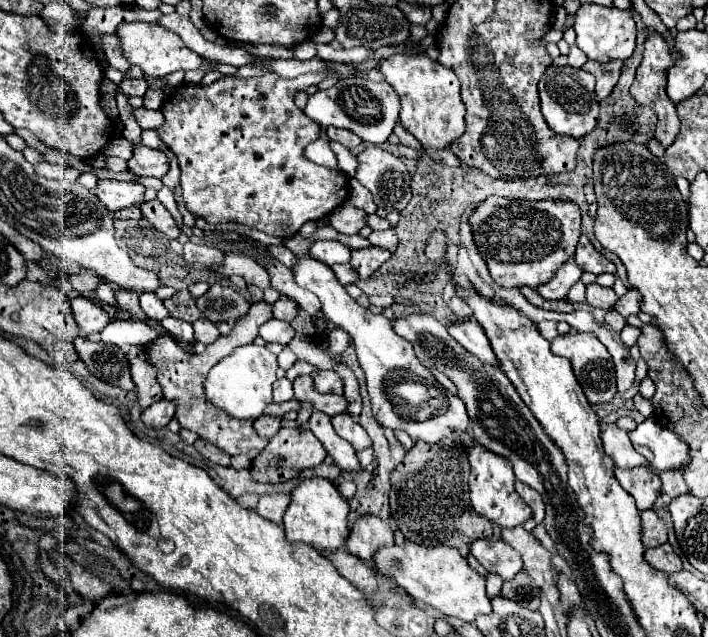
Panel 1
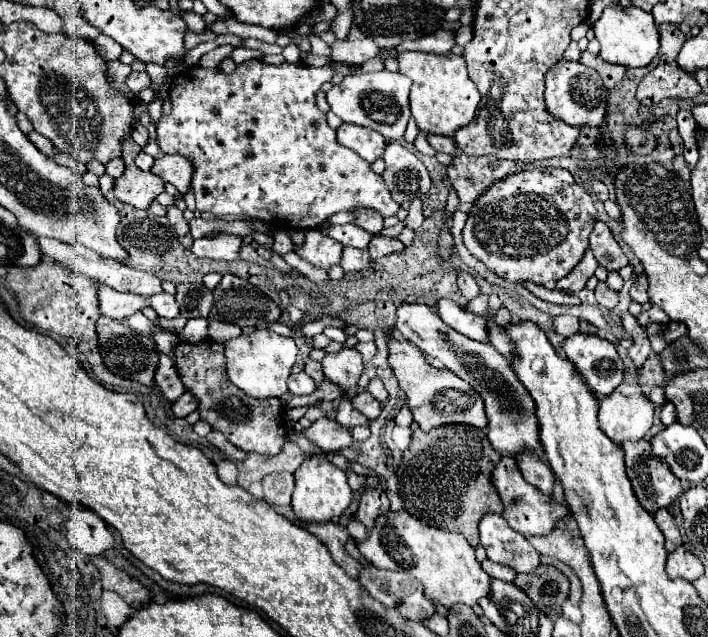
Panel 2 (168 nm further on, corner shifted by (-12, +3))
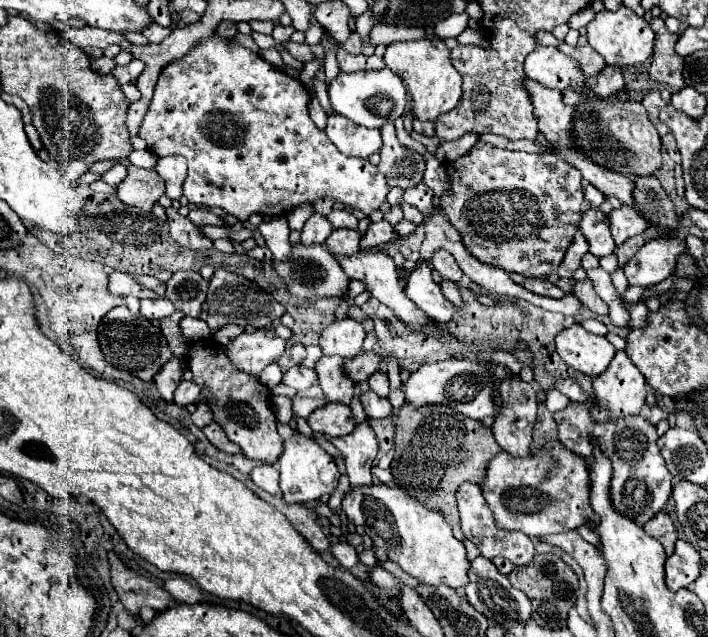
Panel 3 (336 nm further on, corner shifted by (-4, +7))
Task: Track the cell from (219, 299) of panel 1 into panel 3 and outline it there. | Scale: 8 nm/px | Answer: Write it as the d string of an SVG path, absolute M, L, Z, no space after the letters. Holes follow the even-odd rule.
M218 268L210 280L210 286L208 286L208 296L204 300L204 306L202 306L202 314L200 318L204 322L208 322L210 330L216 332L220 330L220 326L224 324L240 324L240 326L254 326L254 328L268 328L272 326L276 320L280 320L280 316L284 314L284 306L280 302L276 302L266 290L258 288L254 282L248 282L246 278L242 276L236 276L228 270L222 270Z

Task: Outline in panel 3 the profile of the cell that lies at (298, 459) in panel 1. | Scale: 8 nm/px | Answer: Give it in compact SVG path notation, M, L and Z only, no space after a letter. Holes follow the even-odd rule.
M328 402L308 416L308 426L314 432L326 436L346 436L354 430L354 418L348 406L336 406L336 402Z

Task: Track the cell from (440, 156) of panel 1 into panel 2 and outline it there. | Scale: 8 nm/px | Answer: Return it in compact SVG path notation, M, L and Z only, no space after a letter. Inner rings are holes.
M430 134L428 136L428 144L436 150L436 152L446 152L446 154L454 154L456 152L456 144L452 138L448 136L434 136Z

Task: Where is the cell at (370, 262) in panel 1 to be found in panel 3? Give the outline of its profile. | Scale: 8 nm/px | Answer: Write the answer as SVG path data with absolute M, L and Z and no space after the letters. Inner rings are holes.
M386 220L372 222L372 224L368 226L368 230L366 230L366 234L364 234L362 240L360 240L360 248L362 248L362 250L370 250L370 248L374 248L374 246L378 246L378 244L390 242L392 236L394 236L394 228L392 228Z

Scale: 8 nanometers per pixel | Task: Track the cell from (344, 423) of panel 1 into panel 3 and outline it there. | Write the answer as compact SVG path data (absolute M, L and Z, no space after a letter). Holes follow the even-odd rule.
M322 356L314 370L318 372L318 382L320 382L328 402L342 402L342 404L350 406L352 398L354 398L354 382L348 382L348 378L344 378L342 364L344 364L342 358L324 358Z

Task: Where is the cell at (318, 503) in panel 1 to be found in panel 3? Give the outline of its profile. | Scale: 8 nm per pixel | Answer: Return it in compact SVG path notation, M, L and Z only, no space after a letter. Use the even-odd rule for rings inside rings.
M302 434L284 442L284 452L278 458L278 470L280 470L280 488L288 504L314 502L324 494L332 494L338 486L340 476L340 470L334 464L332 456L324 452L312 438L306 438Z

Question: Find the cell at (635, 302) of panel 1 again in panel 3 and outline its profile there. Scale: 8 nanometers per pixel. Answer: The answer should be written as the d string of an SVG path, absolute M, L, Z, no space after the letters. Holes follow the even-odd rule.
M654 238L646 242L624 266L628 284L642 288L660 284L672 272L672 258L682 252L686 252L686 246L678 238Z

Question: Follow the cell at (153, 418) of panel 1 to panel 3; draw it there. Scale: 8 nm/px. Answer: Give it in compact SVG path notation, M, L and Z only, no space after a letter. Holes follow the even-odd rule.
M182 380L180 386L176 388L174 392L174 404L176 406L188 406L192 402L198 402L198 396L200 396L200 388L194 384L194 382L186 382Z

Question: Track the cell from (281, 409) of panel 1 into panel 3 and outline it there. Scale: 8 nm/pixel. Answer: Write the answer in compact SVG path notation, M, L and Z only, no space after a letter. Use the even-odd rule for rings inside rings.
M370 352L370 354L360 354L358 358L350 358L344 362L344 374L352 382L366 382L376 370L380 368L380 358Z

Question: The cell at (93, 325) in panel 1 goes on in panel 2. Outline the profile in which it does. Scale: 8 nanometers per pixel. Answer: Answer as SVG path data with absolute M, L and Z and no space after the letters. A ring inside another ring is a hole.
M100 286L98 292L98 300L100 300L100 312L104 316L116 318L116 320L124 320L132 314L136 314L138 310L150 306L150 298L140 298L136 294L124 294L118 290L112 290L110 286Z

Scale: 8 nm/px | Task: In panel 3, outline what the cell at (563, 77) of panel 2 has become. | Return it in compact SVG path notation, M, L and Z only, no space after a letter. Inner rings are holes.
M538 46L532 54L528 54L524 70L530 80L552 90L564 92L570 88L580 94L586 90L586 76L580 70L580 64L552 46Z

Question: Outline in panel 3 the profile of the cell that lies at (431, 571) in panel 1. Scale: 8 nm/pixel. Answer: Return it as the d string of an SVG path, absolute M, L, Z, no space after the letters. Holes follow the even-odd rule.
M386 484L356 488L342 500L342 510L354 526L362 524L376 548L386 550L388 560L396 562L418 582L428 586L446 584L450 588L464 588L468 584L470 562L466 560L464 544L454 538L442 514L426 510L400 488L388 488Z

